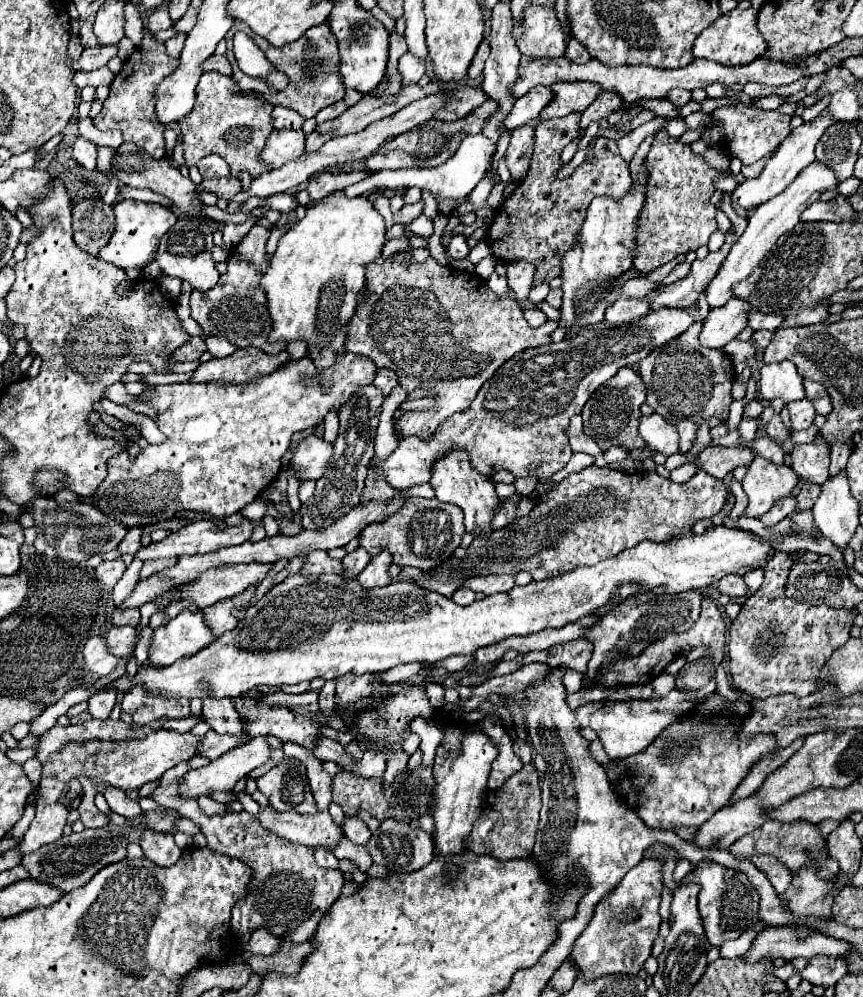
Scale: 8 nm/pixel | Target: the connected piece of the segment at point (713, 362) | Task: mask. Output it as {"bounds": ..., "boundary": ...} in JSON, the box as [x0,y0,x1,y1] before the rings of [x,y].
{"bounds":[639,321,735,427],"boundary":[[[695,321],[687,333],[681,333],[675,341],[655,349],[649,357],[639,361],[639,375],[647,385],[647,403],[669,423],[691,419],[695,425],[707,423],[715,427],[729,415],[729,405],[733,401],[731,385],[735,381],[733,363],[721,349],[703,349],[703,345],[699,345],[701,329],[703,323]]]}

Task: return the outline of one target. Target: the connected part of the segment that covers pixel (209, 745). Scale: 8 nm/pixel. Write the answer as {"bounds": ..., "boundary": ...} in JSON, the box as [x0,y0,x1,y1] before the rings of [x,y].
{"bounds":[199,729,247,759],"boundary":[[[209,729],[203,737],[201,737],[201,743],[199,743],[199,753],[201,757],[207,757],[207,759],[217,759],[221,757],[223,753],[231,751],[233,747],[245,743],[247,737],[243,735],[241,739],[237,737],[227,737],[227,735],[217,735],[213,729]]]}

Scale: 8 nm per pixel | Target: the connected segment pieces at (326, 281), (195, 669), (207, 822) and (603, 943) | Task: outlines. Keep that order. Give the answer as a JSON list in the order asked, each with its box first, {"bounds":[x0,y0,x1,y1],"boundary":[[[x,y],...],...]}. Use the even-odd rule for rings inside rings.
[{"bounds":[261,191,385,369],"boundary":[[[341,191],[327,195],[319,205],[307,209],[307,215],[291,227],[279,241],[277,251],[271,257],[269,269],[261,279],[261,287],[267,297],[267,309],[271,317],[271,333],[267,341],[297,341],[305,339],[309,345],[307,355],[315,361],[317,369],[327,369],[335,365],[335,359],[345,353],[347,325],[357,309],[357,297],[365,289],[365,269],[367,263],[381,255],[385,243],[385,221],[373,209],[371,201],[365,197],[347,199]]]},{"bounds":[103,525,773,699],"boundary":[[[713,525],[711,529],[707,529],[707,533],[703,535],[693,535],[693,537],[683,537],[683,539],[667,539],[667,541],[661,541],[661,543],[655,543],[655,541],[641,541],[635,549],[625,549],[623,553],[617,553],[615,557],[607,557],[607,561],[599,561],[599,565],[583,565],[579,569],[573,569],[571,573],[563,573],[559,577],[551,577],[551,579],[545,579],[545,581],[531,581],[529,585],[525,587],[513,587],[509,593],[497,593],[497,595],[489,595],[481,601],[475,601],[473,605],[467,605],[467,607],[461,607],[461,605],[455,605],[449,597],[443,597],[439,593],[433,593],[433,591],[425,591],[421,587],[417,587],[413,581],[397,581],[397,583],[391,583],[391,585],[385,585],[385,587],[379,587],[379,589],[363,589],[361,591],[361,585],[357,581],[351,581],[351,579],[345,579],[345,577],[339,577],[339,575],[301,575],[301,573],[293,573],[291,577],[287,577],[287,581],[275,585],[267,595],[263,595],[253,607],[247,609],[245,613],[245,619],[239,621],[239,625],[233,629],[233,631],[227,631],[223,633],[221,637],[217,637],[217,641],[213,641],[211,645],[207,645],[205,649],[201,649],[201,653],[195,653],[193,657],[187,657],[187,659],[181,659],[181,661],[175,661],[173,665],[169,667],[155,667],[155,665],[141,665],[139,671],[131,677],[129,673],[125,673],[123,677],[119,677],[117,681],[109,683],[107,687],[103,689],[115,689],[115,693],[129,693],[135,685],[143,685],[145,693],[151,695],[151,697],[163,697],[163,699],[201,699],[201,697],[239,697],[241,693],[249,691],[251,687],[257,687],[257,685],[267,685],[267,687],[273,687],[273,685],[295,685],[295,683],[301,683],[301,681],[311,681],[315,677],[323,677],[323,679],[337,679],[337,677],[343,677],[343,673],[375,673],[375,671],[385,671],[385,669],[391,669],[395,665],[401,665],[401,663],[413,663],[413,661],[427,661],[427,663],[437,663],[437,661],[443,661],[451,655],[469,655],[469,653],[475,653],[479,647],[487,647],[487,645],[493,645],[493,643],[499,643],[507,637],[513,637],[513,635],[529,635],[529,633],[537,633],[541,629],[547,629],[547,627],[563,627],[567,623],[573,623],[573,621],[579,621],[587,615],[597,615],[603,607],[609,605],[609,601],[613,599],[613,589],[615,589],[615,595],[617,595],[617,589],[625,583],[635,583],[637,585],[637,593],[633,595],[639,603],[647,603],[647,601],[653,601],[657,595],[653,593],[653,589],[657,587],[663,587],[663,593],[667,595],[675,595],[675,593],[681,593],[681,591],[697,591],[697,589],[703,589],[703,587],[709,587],[713,583],[717,583],[721,577],[733,573],[733,575],[745,575],[749,573],[751,569],[759,569],[767,563],[767,557],[769,553],[773,553],[773,543],[771,541],[763,541],[761,537],[757,537],[755,533],[751,531],[745,531],[745,529],[739,529],[739,527],[727,527],[727,525]]]},{"bounds":[151,763,345,945],"boundary":[[[181,763],[171,767],[163,773],[161,785],[151,795],[159,805],[177,809],[183,817],[189,817],[201,827],[201,833],[207,837],[207,847],[211,851],[241,859],[247,863],[253,871],[247,897],[237,901],[231,911],[231,933],[235,935],[237,943],[243,945],[249,941],[249,935],[255,929],[267,927],[275,937],[281,937],[283,941],[291,943],[303,943],[309,941],[317,929],[319,919],[327,913],[331,903],[341,895],[341,887],[345,883],[343,873],[339,869],[321,869],[315,861],[313,849],[307,849],[305,845],[283,841],[283,837],[275,837],[273,833],[267,833],[263,825],[259,825],[259,819],[255,815],[249,815],[245,811],[241,813],[223,813],[223,815],[205,815],[201,813],[197,799],[181,799],[177,795],[177,779],[181,779],[189,771],[189,763]],[[275,915],[283,915],[283,919],[277,919]]]},{"bounds":[571,859,663,981],"boundary":[[[643,859],[623,877],[623,881],[607,897],[601,899],[589,927],[579,935],[571,951],[571,957],[575,959],[587,981],[609,973],[635,975],[641,971],[645,959],[651,955],[651,945],[659,933],[661,891],[663,863],[659,859]],[[627,907],[637,913],[637,917],[631,921],[627,921]]]}]

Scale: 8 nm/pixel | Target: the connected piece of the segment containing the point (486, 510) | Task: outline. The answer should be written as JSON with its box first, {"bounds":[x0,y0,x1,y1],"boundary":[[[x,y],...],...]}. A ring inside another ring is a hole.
{"bounds":[431,449,499,535],"boundary":[[[451,449],[447,455],[441,455],[433,461],[431,467],[431,487],[435,489],[435,497],[445,503],[453,503],[463,509],[465,513],[465,529],[475,531],[475,535],[491,533],[491,519],[493,519],[493,509],[499,503],[499,497],[495,493],[493,481],[481,473],[477,473],[471,467],[469,453],[465,449]]]}

